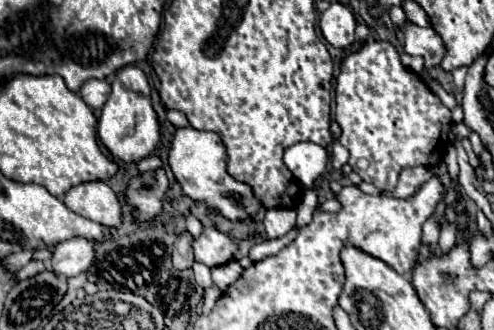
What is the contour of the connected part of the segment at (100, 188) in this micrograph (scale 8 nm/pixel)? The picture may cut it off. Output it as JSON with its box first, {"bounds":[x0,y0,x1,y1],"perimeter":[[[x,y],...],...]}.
{"bounds":[64,181,122,227],"perimeter":[[[102,181],[80,183],[72,187],[64,197],[64,205],[74,213],[88,217],[96,223],[108,227],[120,227],[122,223],[122,209],[118,203],[116,193]]]}

